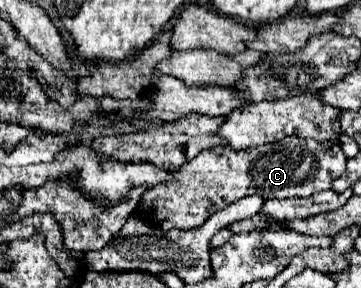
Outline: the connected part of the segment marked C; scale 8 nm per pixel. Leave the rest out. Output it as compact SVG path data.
M285 138L275 144L231 152L231 148L209 148L183 164L171 180L159 182L141 196L141 214L147 222L163 230L191 230L201 226L215 210L223 210L235 200L263 192L269 198L307 198L327 190L331 180L345 168L345 154L339 144L319 144L315 140Z

